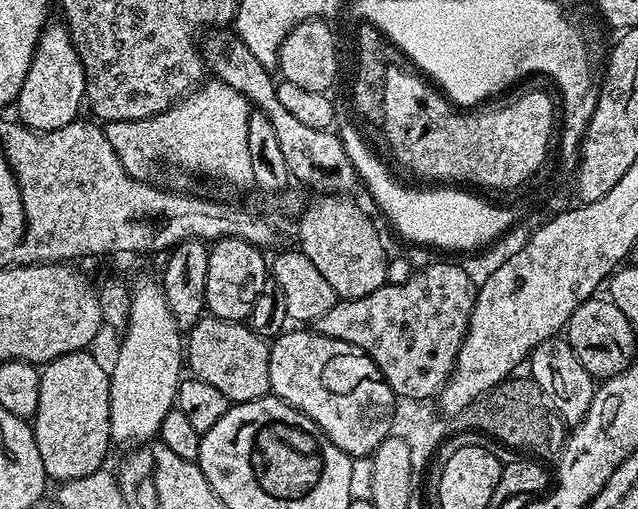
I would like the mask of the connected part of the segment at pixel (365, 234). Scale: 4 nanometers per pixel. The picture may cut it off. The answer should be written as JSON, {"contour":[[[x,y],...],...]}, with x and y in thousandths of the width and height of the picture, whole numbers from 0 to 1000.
{"contour":[[[503,381],[483,395],[469,426],[472,479],[469,491],[494,515],[500,538],[513,546],[530,585],[555,589],[594,570],[607,554],[611,505],[603,503],[603,479],[578,424],[541,381]]]}

